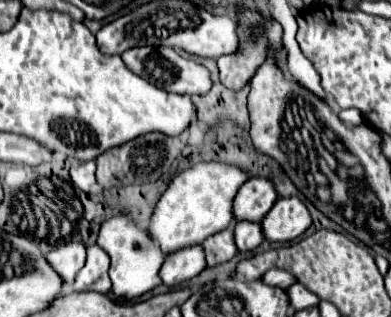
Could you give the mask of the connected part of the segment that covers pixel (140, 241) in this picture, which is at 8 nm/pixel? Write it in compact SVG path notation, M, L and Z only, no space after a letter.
M116 215L102 223L100 235L98 235L98 245L110 255L112 265L110 265L110 279L112 279L112 289L118 297L126 299L136 299L144 295L146 291L158 287L162 283L158 271L166 259L158 243L150 239L150 233L134 223L130 215Z

